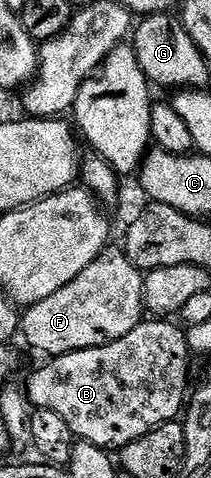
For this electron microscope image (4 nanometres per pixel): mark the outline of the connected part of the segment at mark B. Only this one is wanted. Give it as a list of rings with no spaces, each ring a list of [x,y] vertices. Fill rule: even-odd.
[[[147,319],[127,335],[111,344],[83,351],[65,353],[46,362],[25,383],[26,397],[32,408],[56,411],[67,422],[74,438],[95,443],[106,451],[117,451],[127,443],[142,438],[155,427],[176,420],[184,410],[189,386],[189,369],[193,352],[186,330],[167,319]]]

